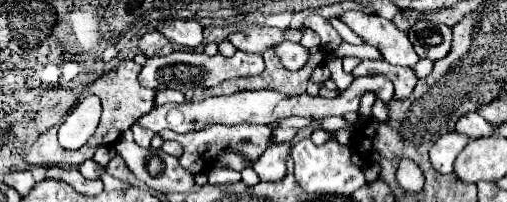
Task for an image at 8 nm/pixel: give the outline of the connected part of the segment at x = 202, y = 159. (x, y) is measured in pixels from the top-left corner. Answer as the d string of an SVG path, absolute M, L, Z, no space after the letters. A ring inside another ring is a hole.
M213 125L213 127L209 127L209 129L203 129L203 133L177 135L174 131L165 129L159 132L159 135L161 135L165 141L167 141L167 139L173 139L173 141L177 141L177 143L183 145L185 153L183 153L183 157L181 157L179 161L181 161L181 165L183 165L187 171L191 171L191 173L195 175L195 173L207 171L207 169L215 163L217 155L227 153L227 151L229 151L229 153L239 153L249 165L253 165L253 163L265 153L265 149L269 147L267 141L269 141L269 137L271 137L271 127L267 127L267 125L263 125L263 127L261 127L261 125Z

